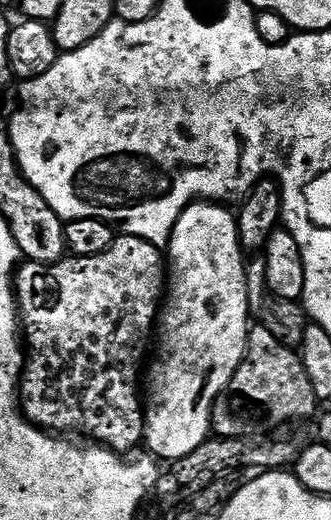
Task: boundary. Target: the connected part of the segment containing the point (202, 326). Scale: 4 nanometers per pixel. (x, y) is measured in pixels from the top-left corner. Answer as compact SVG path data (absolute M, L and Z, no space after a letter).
M195 201L191 203L189 207L184 209L184 213L176 221L174 232L170 238L168 248L168 294L161 304L160 314L156 324L158 363L152 364L153 362L151 362L149 364L150 392L145 392L144 395L144 410L146 413L146 438L144 440L144 447L145 450L148 449L151 451L147 451L151 456L157 457L159 460L171 459L171 461L177 461L188 457L193 451L200 449L200 445L204 445L207 439L211 438L212 413L214 412L216 401L222 396L224 389L232 381L232 377L236 373L236 369L246 352L246 338L250 336L252 326L252 316L250 314L250 306L248 305L248 285L246 284L247 260L245 258L242 259L244 248L238 236L238 221L235 212L233 210L230 212L226 207L229 206L223 205L218 201Z

